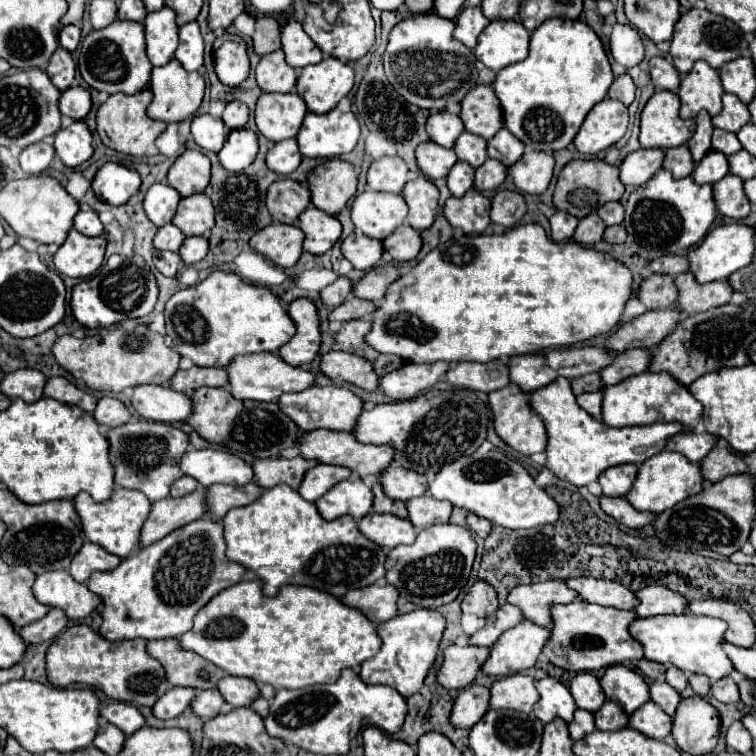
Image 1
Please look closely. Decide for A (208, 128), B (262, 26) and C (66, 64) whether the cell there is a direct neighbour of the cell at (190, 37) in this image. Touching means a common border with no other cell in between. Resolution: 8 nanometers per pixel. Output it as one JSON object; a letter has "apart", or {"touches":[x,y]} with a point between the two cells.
{"A":"apart","B":"apart","C":"apart"}

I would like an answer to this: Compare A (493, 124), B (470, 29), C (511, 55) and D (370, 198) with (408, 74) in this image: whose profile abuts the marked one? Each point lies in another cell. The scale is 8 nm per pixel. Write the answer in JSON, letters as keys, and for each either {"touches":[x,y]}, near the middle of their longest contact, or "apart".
{"A":{"touches":[467,93]},"B":{"touches":[458,39]},"C":{"touches":[475,56]},"D":"apart"}

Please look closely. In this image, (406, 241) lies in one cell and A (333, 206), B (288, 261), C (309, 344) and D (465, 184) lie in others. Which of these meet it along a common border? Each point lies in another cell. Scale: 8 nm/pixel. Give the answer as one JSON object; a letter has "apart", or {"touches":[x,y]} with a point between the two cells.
{"A":"apart","B":"apart","C":"apart","D":"apart"}

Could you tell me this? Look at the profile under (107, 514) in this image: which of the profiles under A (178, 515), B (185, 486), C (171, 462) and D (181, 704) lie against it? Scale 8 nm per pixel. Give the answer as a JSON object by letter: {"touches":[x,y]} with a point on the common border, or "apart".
{"A":{"touches":[143,524]},"B":"apart","C":{"touches":[135,489]},"D":"apart"}

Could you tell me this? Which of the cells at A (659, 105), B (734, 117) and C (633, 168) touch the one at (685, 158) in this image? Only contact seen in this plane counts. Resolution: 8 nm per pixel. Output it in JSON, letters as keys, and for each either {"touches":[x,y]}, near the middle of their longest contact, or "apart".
{"A":{"touches":[675,146]},"B":"apart","C":{"touches":[663,160]}}

